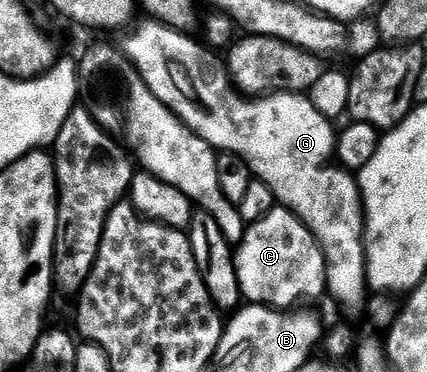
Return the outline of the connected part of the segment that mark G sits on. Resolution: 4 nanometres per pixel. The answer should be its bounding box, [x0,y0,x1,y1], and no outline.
[121,21,369,307]

